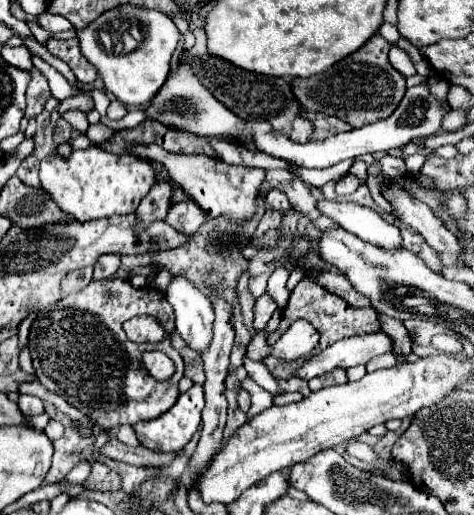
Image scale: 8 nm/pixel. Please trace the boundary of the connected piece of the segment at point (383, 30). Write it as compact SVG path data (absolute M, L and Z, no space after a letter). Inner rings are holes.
M385 21L385 23L379 27L379 35L383 35L389 43L397 43L397 39L401 37L401 35L399 35L399 31L397 31L397 27L395 27L395 25L391 25L389 21Z

